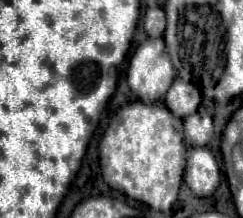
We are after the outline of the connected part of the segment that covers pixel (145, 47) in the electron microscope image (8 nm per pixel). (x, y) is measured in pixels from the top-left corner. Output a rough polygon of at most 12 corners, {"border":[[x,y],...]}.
{"border":[[162,39],[134,51],[128,85],[144,103],[158,103],[174,81]]}

